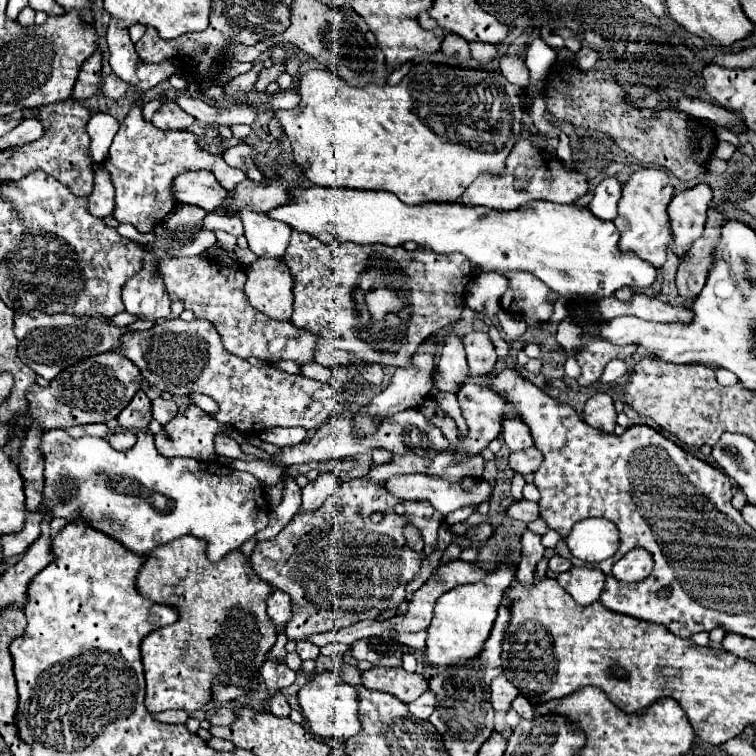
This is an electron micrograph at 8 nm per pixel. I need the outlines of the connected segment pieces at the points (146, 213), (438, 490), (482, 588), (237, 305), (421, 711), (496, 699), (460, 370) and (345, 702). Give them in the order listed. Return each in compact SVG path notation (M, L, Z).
M140 96L132 104L126 118L120 122L120 130L114 136L114 142L108 150L108 158L102 162L104 168L110 172L114 190L116 190L116 206L112 210L112 216L118 222L132 224L140 234L150 232L174 206L176 200L172 198L172 180L186 172L186 170L198 170L208 168L214 172L222 188L232 190L238 182L246 180L242 170L230 168L222 156L214 156L200 148L196 134L192 132L164 132L154 128L150 122L142 116L142 104Z
M428 474L392 476L384 484L392 496L400 500L428 500L434 506L434 510L438 510L444 516L462 506L486 502L492 494L490 484L486 480L474 480L474 486L466 492L460 488L460 484L430 478Z
M508 554L504 560L500 560L498 568L490 572L486 578L482 578L480 582L458 586L436 600L434 618L432 618L432 624L428 626L428 640L426 640L426 656L430 666L452 666L456 662L478 656L484 642L488 640L492 622L496 620L502 594L514 578L514 570L516 570L516 564Z
M202 256L194 258L168 258L160 260L158 266L170 300L182 300L188 310L196 314L196 318L204 318L214 324L218 330L224 348L240 358L256 356L262 362L276 362L276 360L294 360L298 364L314 362L314 346L316 340L306 330L298 330L290 322L276 322L268 316L254 310L244 294L246 272L234 270L218 260L208 260Z
M426 690L418 700L414 700L414 702L408 704L408 710L410 710L416 718L422 718L422 720L426 720L426 718L432 714L434 708L436 708L436 700L434 700L434 694L432 694L430 690Z
M500 674L498 678L492 680L490 690L492 690L490 704L494 710L510 710L512 700L518 696L518 690L504 678L504 674Z
M448 334L444 338L440 360L434 374L434 388L440 392L456 392L468 378L468 364L464 354L464 344L458 336Z
M338 670L318 672L306 686L298 690L298 702L302 706L302 716L308 720L310 730L322 738L352 738L360 732L358 720L358 694L352 684L346 684Z

